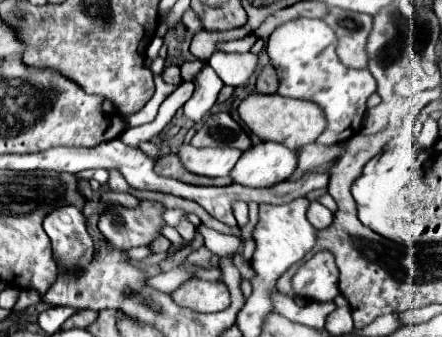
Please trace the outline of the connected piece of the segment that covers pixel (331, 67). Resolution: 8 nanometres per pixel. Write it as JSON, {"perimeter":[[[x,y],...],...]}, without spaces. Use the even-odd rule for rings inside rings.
{"perimeter":[[[297,18],[293,22],[285,22],[267,40],[267,54],[271,64],[277,68],[277,74],[281,76],[279,92],[289,94],[291,98],[311,100],[323,108],[327,116],[327,128],[317,140],[321,144],[343,142],[347,134],[351,134],[351,128],[355,136],[361,130],[367,100],[377,90],[373,74],[343,66],[335,48],[337,34],[333,28],[323,20],[313,18]]]}

